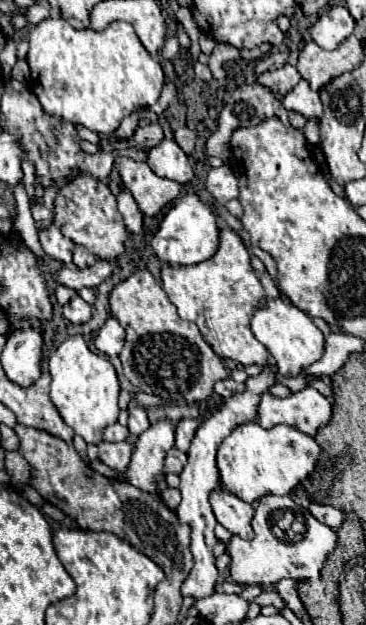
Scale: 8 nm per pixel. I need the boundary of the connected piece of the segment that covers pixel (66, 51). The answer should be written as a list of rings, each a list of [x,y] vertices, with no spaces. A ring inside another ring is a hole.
[[[48,17],[30,27],[30,89],[44,111],[68,123],[80,123],[100,135],[112,135],[120,121],[134,111],[154,105],[164,87],[164,71],[140,43],[134,27],[124,21],[104,31],[76,31],[62,17]]]

